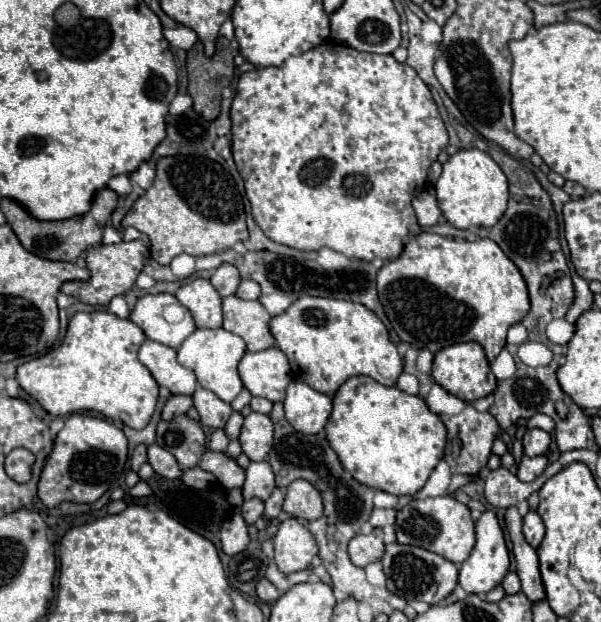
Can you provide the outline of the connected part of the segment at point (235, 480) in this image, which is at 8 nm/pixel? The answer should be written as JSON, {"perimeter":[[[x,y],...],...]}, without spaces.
{"perimeter":[[[207,450],[199,462],[199,468],[211,472],[225,488],[241,488],[245,482],[245,470],[235,458],[229,458],[223,452]]]}

